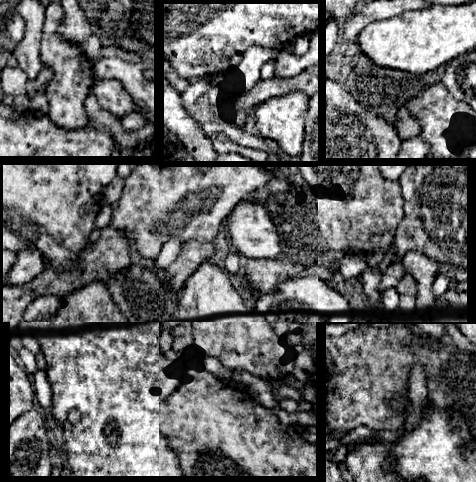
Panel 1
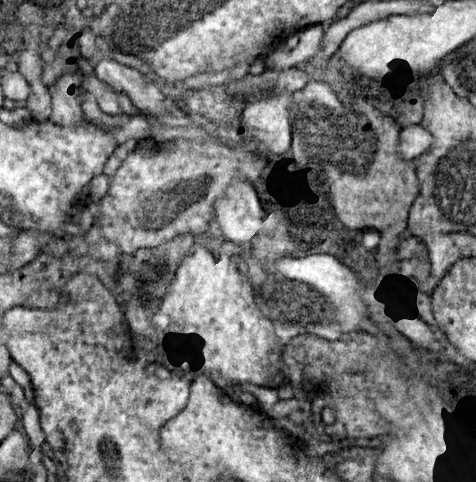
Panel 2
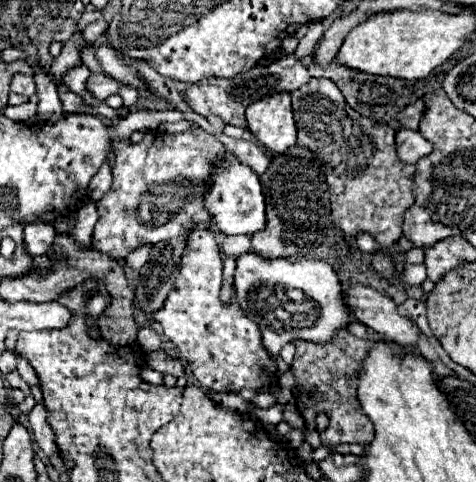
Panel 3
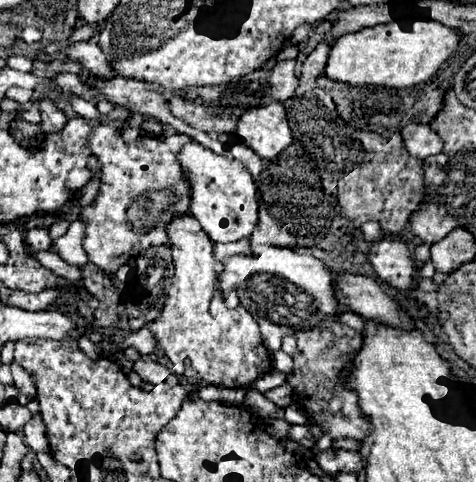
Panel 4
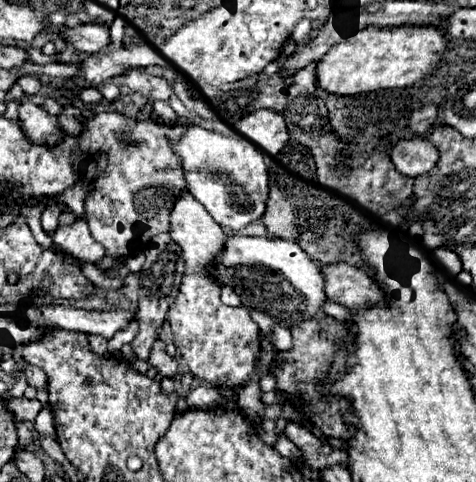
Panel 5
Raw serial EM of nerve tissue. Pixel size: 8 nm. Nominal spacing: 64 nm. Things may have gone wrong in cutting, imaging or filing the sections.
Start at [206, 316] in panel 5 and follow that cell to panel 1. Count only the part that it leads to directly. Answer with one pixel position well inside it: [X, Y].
[229, 324]

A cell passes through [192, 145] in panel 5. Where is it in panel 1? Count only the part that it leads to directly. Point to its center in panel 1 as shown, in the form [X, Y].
[250, 227]

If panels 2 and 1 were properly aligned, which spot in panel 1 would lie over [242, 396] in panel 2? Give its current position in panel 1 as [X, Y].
[234, 383]

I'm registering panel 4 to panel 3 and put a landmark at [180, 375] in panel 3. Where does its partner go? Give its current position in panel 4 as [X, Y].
[185, 369]

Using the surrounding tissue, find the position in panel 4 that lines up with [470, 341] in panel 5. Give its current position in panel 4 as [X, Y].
[466, 346]

